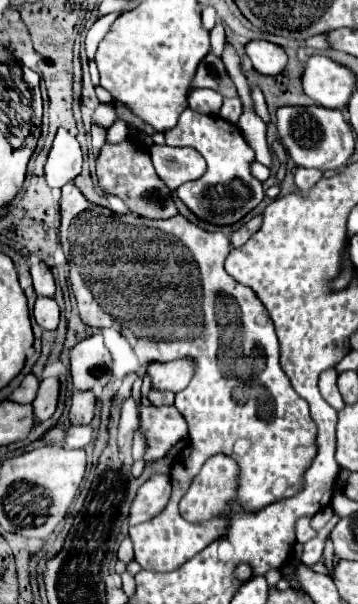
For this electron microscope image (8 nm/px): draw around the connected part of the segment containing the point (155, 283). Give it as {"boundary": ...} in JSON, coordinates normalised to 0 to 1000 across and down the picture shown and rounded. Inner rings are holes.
{"boundary":[[[201,301],[173,308],[168,358],[168,404],[190,430],[196,470],[218,500],[223,526],[257,543],[318,543],[363,560],[374,556],[391,603],[475,599],[492,593],[542,596],[542,626],[531,639],[492,652],[492,675],[531,705],[531,732],[486,755],[475,781],[475,831],[425,861],[363,871],[380,930],[402,944],[475,947],[525,930],[603,891],[637,884],[637,858],[525,864],[497,848],[503,825],[520,818],[542,788],[587,755],[631,752],[659,762],[665,834],[682,848],[726,848],[749,834],[816,825],[821,815],[844,811],[849,785],[888,748],[888,709],[866,689],[860,666],[821,649],[804,623],[782,609],[777,560],[737,503],[721,497],[704,477],[665,470],[626,447],[626,430],[642,417],[642,397],[620,384],[575,384],[503,354],[475,364],[408,364],[374,354],[324,358],[296,344],[251,338]],[[497,526],[564,526],[564,533],[536,533],[531,540],[508,543],[497,540]]]}

